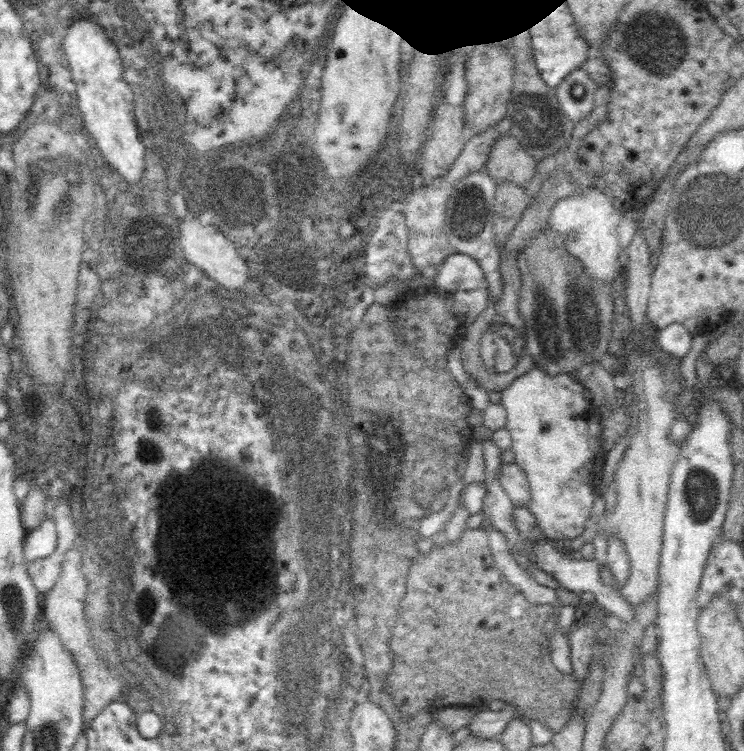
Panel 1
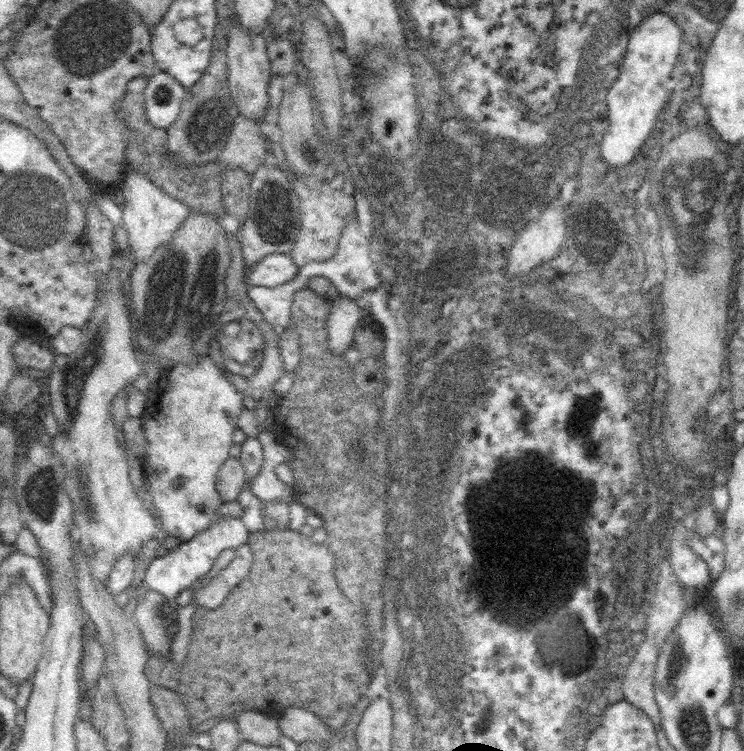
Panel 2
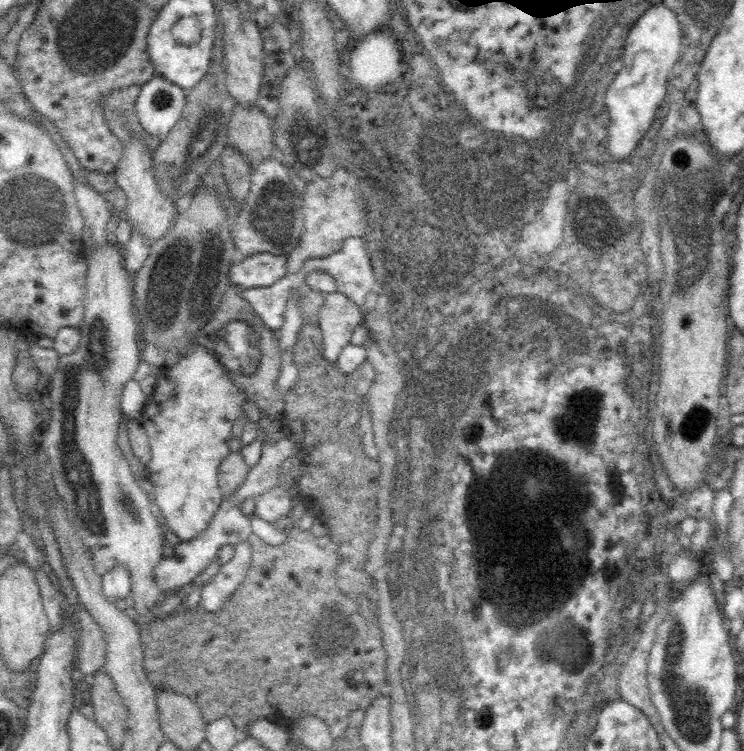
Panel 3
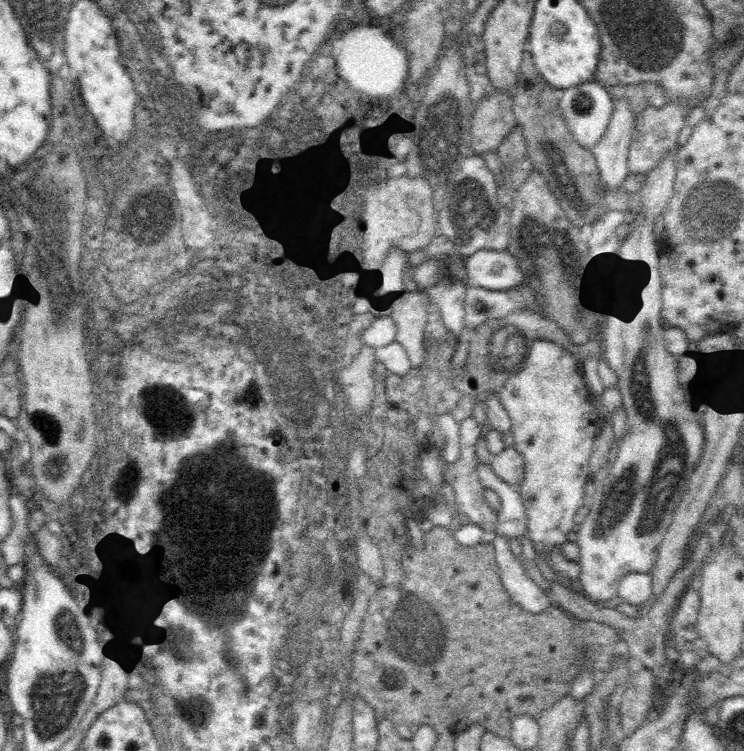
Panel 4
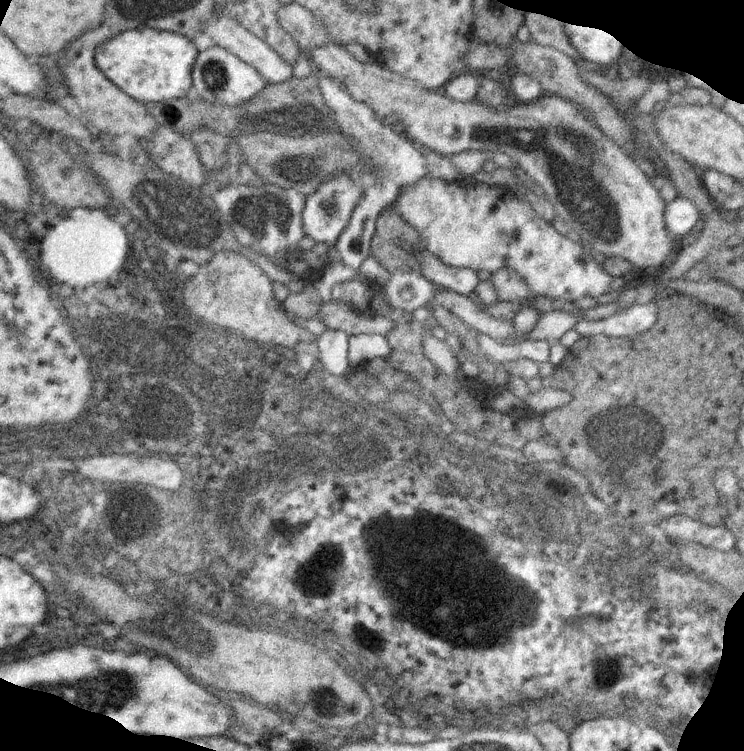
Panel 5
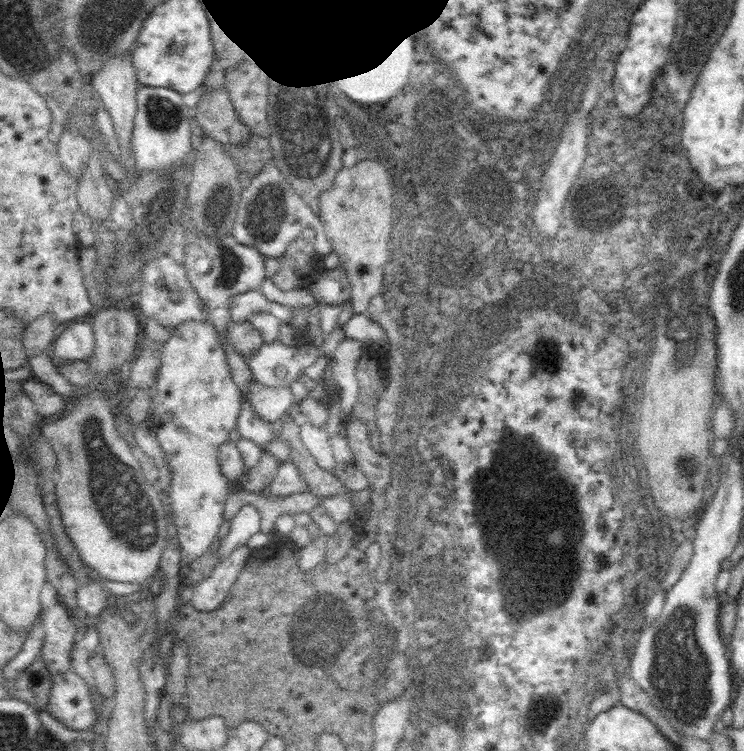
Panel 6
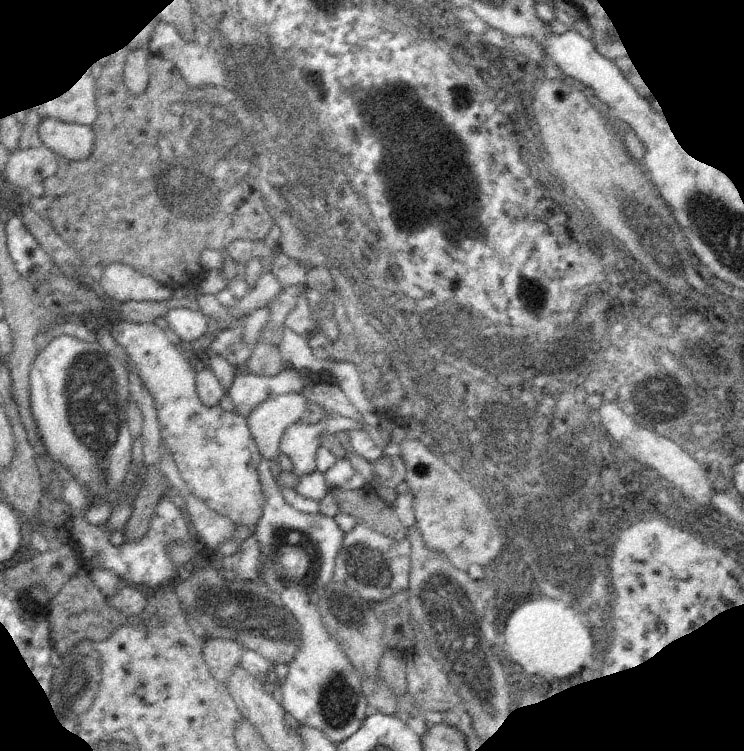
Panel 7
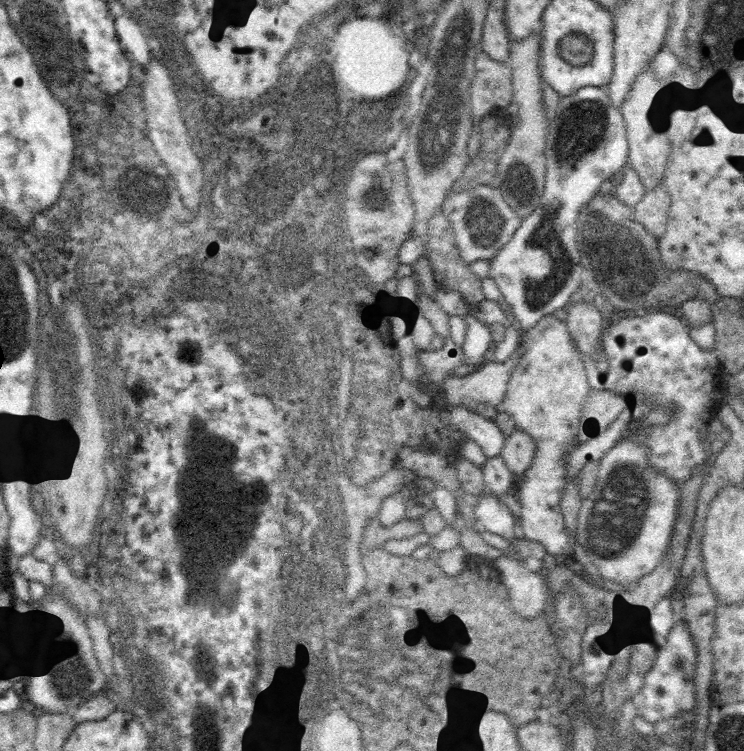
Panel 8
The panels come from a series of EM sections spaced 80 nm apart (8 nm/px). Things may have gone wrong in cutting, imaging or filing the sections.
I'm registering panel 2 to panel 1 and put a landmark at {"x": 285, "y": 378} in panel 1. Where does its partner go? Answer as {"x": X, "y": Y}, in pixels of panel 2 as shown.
{"x": 458, "y": 378}

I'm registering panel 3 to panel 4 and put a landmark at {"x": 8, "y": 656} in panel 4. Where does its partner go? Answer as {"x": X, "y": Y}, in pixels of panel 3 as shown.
{"x": 735, "y": 656}

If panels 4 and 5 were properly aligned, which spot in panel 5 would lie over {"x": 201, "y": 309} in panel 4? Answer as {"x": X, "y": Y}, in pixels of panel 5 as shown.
{"x": 242, "y": 504}

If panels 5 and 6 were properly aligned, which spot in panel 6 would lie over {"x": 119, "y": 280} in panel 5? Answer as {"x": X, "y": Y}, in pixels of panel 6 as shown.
{"x": 387, "y": 106}

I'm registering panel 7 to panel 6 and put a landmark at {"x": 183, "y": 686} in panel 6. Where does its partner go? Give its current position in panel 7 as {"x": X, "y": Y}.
{"x": 45, "y": 219}

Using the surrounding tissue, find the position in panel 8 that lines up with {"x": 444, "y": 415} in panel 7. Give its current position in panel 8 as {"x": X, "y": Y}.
{"x": 334, "y": 303}

